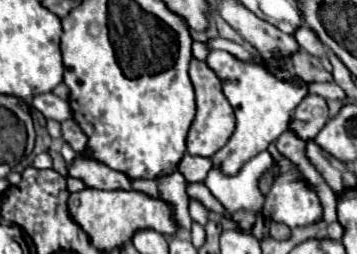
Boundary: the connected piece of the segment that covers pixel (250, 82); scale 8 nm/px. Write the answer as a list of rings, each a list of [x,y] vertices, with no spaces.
[[[211,51],[207,63],[223,79],[223,93],[235,109],[237,117],[237,127],[231,139],[213,155],[213,167],[221,167],[225,175],[237,175],[237,171],[251,157],[265,151],[269,143],[277,141],[277,137],[287,129],[291,113],[307,95],[305,81],[301,81],[299,77],[295,77],[295,81],[279,81],[273,75],[269,75],[265,67],[255,63],[241,63],[227,51]]]

